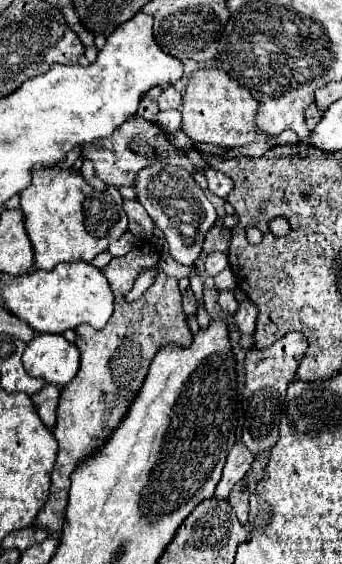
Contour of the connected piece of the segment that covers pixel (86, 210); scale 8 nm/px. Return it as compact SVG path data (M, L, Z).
M38 165L32 171L28 189L24 189L20 197L20 207L26 215L26 231L34 245L36 269L54 269L58 263L72 261L88 263L128 229L128 217L122 207L116 205L106 191L92 189L74 167Z

